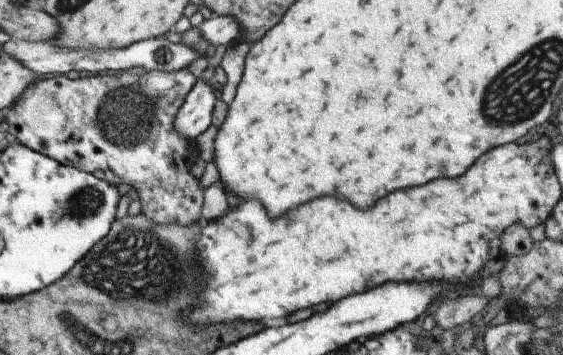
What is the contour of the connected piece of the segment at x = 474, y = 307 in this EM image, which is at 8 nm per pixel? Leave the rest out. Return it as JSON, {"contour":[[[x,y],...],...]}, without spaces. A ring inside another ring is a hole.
{"contour":[[[470,294],[470,296],[453,297],[452,300],[439,302],[438,310],[433,314],[436,326],[441,327],[444,332],[452,330],[456,326],[468,322],[476,314],[480,314],[488,305],[488,296]]]}

